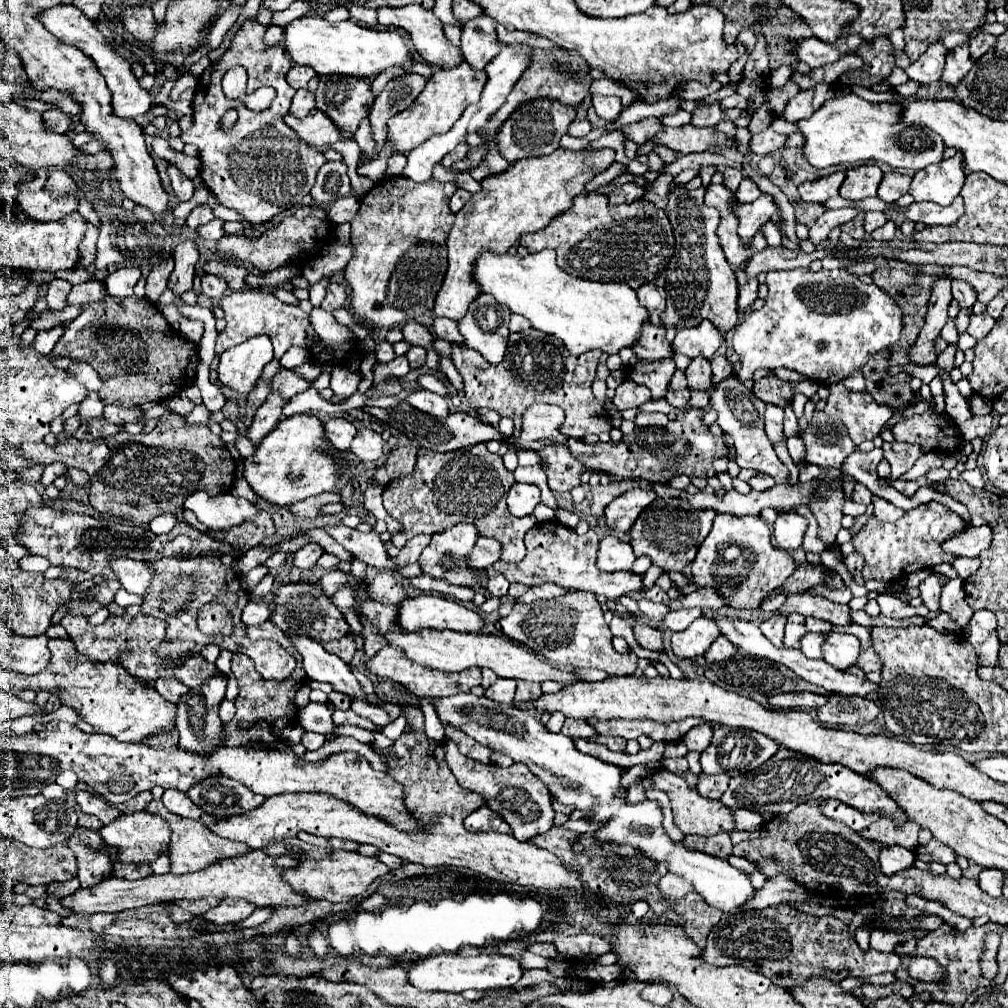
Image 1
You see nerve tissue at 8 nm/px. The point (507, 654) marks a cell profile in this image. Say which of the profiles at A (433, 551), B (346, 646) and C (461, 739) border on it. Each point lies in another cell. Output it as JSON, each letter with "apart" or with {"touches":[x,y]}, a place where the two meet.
{"A":"apart","B":"apart","C":"apart"}

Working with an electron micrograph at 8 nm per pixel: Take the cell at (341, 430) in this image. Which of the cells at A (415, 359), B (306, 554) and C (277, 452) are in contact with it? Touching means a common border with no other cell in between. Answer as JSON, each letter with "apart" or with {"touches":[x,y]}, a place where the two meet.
{"A":"apart","B":"apart","C":{"touches":[327,440]}}

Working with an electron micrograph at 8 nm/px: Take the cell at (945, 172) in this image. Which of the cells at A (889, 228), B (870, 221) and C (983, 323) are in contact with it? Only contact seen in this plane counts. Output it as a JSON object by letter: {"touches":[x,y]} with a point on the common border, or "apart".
{"A":"apart","B":"apart","C":"apart"}

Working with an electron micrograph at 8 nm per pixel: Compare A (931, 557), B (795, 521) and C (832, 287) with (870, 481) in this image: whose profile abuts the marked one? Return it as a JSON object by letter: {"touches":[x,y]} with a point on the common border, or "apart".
{"A":{"touches":[942,505]},"B":"apart","C":"apart"}

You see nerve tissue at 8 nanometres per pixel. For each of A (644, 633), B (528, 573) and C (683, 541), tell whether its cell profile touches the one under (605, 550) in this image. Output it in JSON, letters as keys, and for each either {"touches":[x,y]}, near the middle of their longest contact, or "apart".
{"A":"apart","B":{"touches":[604,571]},"C":{"touches":[633,551]}}

